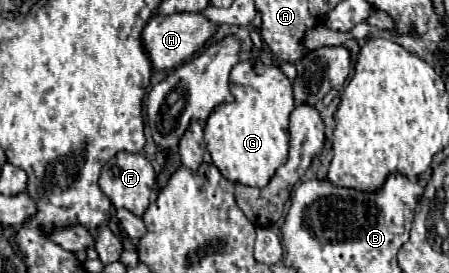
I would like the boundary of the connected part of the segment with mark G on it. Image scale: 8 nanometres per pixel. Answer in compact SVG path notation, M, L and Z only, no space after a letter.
M253 52L231 70L229 82L235 102L215 106L205 120L207 152L227 180L263 188L289 154L289 116L295 108L292 81L277 66L263 64Z

